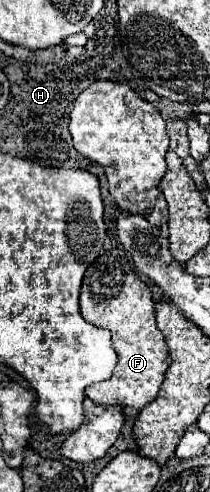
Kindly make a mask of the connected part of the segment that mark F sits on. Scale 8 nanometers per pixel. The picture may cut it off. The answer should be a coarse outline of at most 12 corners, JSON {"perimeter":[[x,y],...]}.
{"perimeter":[[123,250],[87,268],[79,304],[117,366],[87,396],[141,410],[169,356],[151,290]]}

